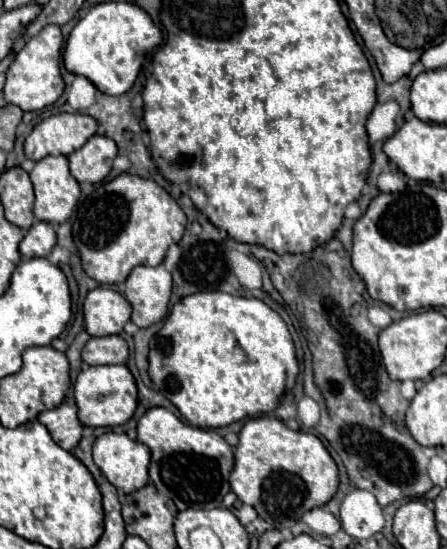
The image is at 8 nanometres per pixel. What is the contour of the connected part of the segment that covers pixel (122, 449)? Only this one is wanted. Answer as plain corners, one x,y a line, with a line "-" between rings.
107,432
93,444
93,460
119,494
141,490
149,482
151,452
127,434

